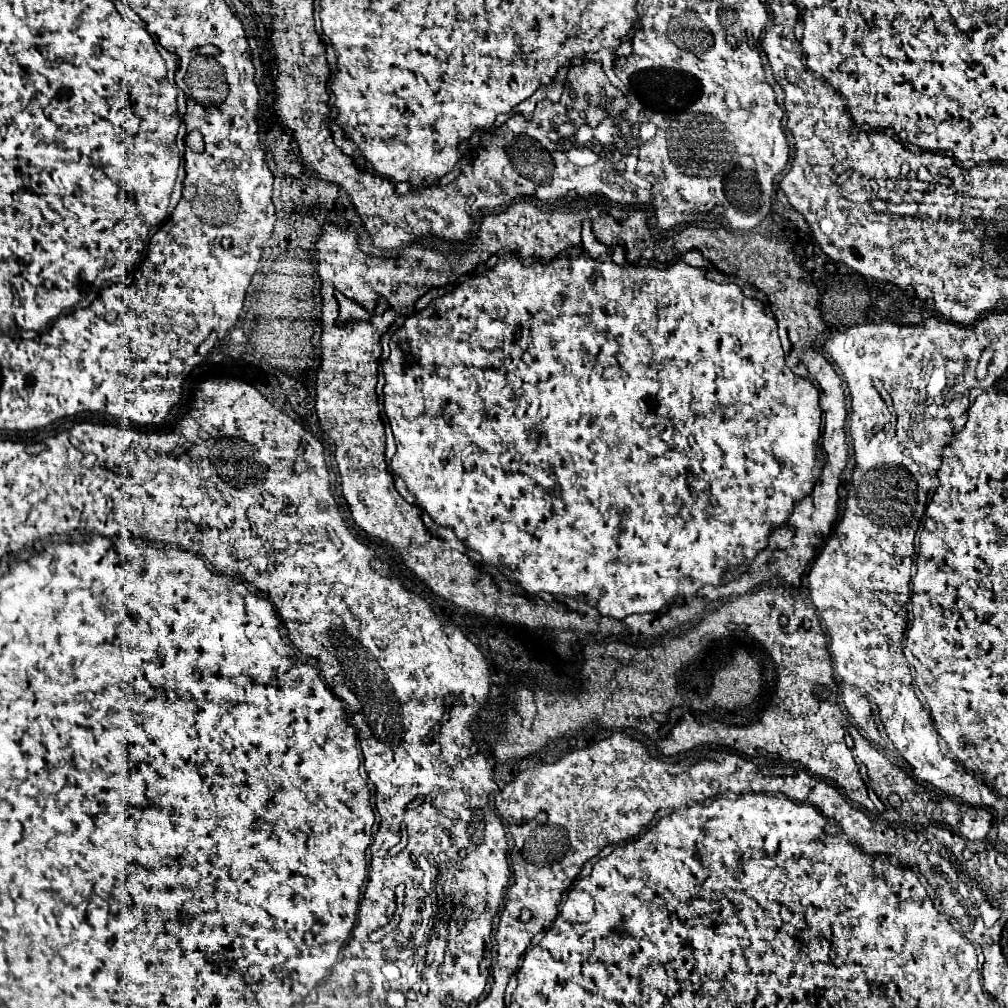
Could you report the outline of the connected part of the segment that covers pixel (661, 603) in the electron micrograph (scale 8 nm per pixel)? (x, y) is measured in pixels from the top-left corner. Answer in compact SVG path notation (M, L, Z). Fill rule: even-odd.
M516 201L516 203L512 203L512 205L510 205L510 207L508 207L508 209L506 209L506 211L504 211L504 213L500 213L500 215L486 215L486 217L484 217L484 219L482 219L482 223L480 223L480 229L478 229L478 235L476 235L476 239L474 239L474 243L472 243L472 245L468 245L468 247L466 247L466 249L464 249L464 251L458 251L458 249L452 249L452 251L450 251L450 253L448 253L448 251L440 251L440 249L436 249L436 247L426 247L426 245L422 245L422 243L412 243L412 245L408 245L408 247L404 247L404 249L402 249L402 253L400 253L400 255L398 255L398 257L374 257L374 255L366 255L366 253L362 253L362 251L360 251L360 235L358 235L358 231L356 231L356 227L350 227L350 225L336 225L336 223L332 223L332 221L326 221L326 223L324 223L324 225L322 225L322 235L320 235L320 237L318 237L318 241L316 241L316 261L318 261L318 269L316 269L316 273L318 273L318 279L320 279L320 297L322 297L322 317L320 317L320 325L322 325L322 335L320 335L320 367L318 367L318 371L316 371L316 413L318 413L318 421L320 421L320 427L322 427L322 429L324 429L324 431L326 431L326 433L328 433L328 435L330 435L330 439L332 439L332 441L334 441L334 443L336 443L336 463L338 463L338 469L340 469L340 477L342 477L342 493L344 493L344 499L346 499L346 501L348 501L348 505L350 505L350 513L352 513L352 519L354 519L354 521L356 521L356 525L360 525L360 527L362 527L362 529L364 529L364 531L366 531L366 533L368 533L368 535L374 535L374 537L378 537L378 539L382 539L382 541L388 541L388 543L390 543L390 545L392 545L392 547L394 547L394 549L398 549L398 553L400 553L400 557L402 557L402 561L404 561L404 565L406 565L406 569L408 569L408 571L412 571L412 573L414 573L414 575L416 575L416 577L418 577L418 579L420 579L420 581L424 581L424 583L426 583L426 585L428 585L428 587L430 587L430 591L432 591L432 593L434 593L434 595L438 595L438 597L442 597L442 599L446 599L446 601L450 601L450 603L454 603L454 605L456 605L456 607L462 607L462 609L466 609L466 611L470 611L470 613L478 613L478 615L484 615L484 617L498 617L498 619L500 619L500 621L504 621L504 623L510 623L510 625L518 625L518 627L526 627L526 629L528 629L528 631L530 631L530 633L532 633L532 635L536 635L536 633L544 633L544 635L546 635L546 637L548 637L548 639L550 639L550 641L552 641L552 643L554 643L554 651L556 651L556 653L558 653L558 655L560 655L560 657L572 657L572 651L574 651L574 649L572 649L572 645L574 645L574 641L576 641L576 637L572 637L572 635L574 635L574 633L576 633L576 629L574 629L574 627L572 627L572 625L570 625L570 619L556 619L556 615L554 615L554 611L556 611L556 603L554 603L554 599L550 599L550 597L548 597L548 603L542 603L542 605L540 605L540 603L536 603L536 601L534 601L534 599L528 599L528 597L526 597L526 593L528 593L528 595L536 595L536 593L540 593L540 591L548 591L548 593L552 593L552 595L564 595L564 597L570 597L570 599L576 599L576 601L582 601L582 603L584 603L584 605L590 605L590 607L594 607L594 609L596 609L596 611L598 611L598 613L600 613L600 615L602 615L602 617L608 617L608 619L624 619L624 617L626 617L626 615L632 615L632 613L660 613L660 611L666 611L666 609L668 609L668 607L670 607L670 609L669 609L669 613L664 613L664 614L659 614L659 615L657 615L657 617L656 617L656 619L655 619L655 621L653 621L653 623L652 623L652 627L656 627L656 625L658 625L658 619L660 619L660 617L662 617L662 615L674 615L674 617L670 617L670 619L666 619L666 621L678 621L678 619L680 619L680 615L682 615L682 617L684 617L684 615L688 615L688 617L690 617L690 619L688 619L688 621L684 621L684 623L680 623L680 625L676 625L676 627L681 627L681 626L683 626L683 625L685 625L685 623L686 623L686 622L687 622L687 623L690 623L690 622L692 622L692 621L693 621L693 620L694 620L694 618L695 618L695 617L696 617L696 613L695 613L695 612L696 612L696 610L697 610L697 611L699 611L699 608L700 608L700 607L701 607L701 605L700 605L700 604L696 604L696 605L695 605L695 606L696 606L696 607L697 607L697 608L696 608L696 609L695 609L695 606L694 606L694 602L695 602L695 600L696 600L696 602L701 602L701 600L702 600L702 599L703 599L703 598L706 598L706 597L709 597L709 595L711 595L711 601L714 601L714 600L717 600L717 599L718 599L718 598L720 598L720 597L737 597L737 596L740 596L740 595L743 595L743 594L745 594L745 593L747 593L747 592L748 592L748 591L750 591L750 590L751 590L751 589L754 589L754 587L758 587L758 585L762 585L762 583L764 583L764 581L768 581L768 579L770 579L770 578L771 578L771 577L777 577L777 578L778 578L778 579L780 579L780 581L782 581L782 583L785 583L785 584L786 584L786 585L788 585L788 586L793 586L793 587L794 587L794 588L798 588L798 587L799 587L799 586L800 586L800 584L801 584L801 577L802 577L802 573L804 573L804 572L805 572L805 570L806 570L806 567L808 567L808 565L810 565L810 561L812 561L812 559L814 559L814 557L816 557L816 553L818 553L818 547L822 547L822 545L824 545L824 541L826 541L826 537L828 537L828 535L830 535L830 529L832 529L832 525L834 525L834 521L836 521L836 519L838 519L838 503L839 503L839 496L838 496L838 488L839 488L839 486L840 486L840 485L841 485L841 475L842 475L842 471L844 471L844 467L846 467L846 463L848 463L848 459L849 459L849 453L848 453L848 445L846 445L846 433L844 433L844 423L846 423L846 415L848 415L848 413L846 413L846 397L844 397L844 387L842 387L842 381L840 381L840 377L838 377L838 375L836 375L836 373L834 373L834 367L832 367L832 365L830 365L830 363L828 363L828 359L826 359L826 357L824 357L824 355L822 355L822 353L820 353L820 351L818 351L818 349L816 349L816 347L800 347L800 349L792 349L792 353L790 353L790 359L788 359L788 363L790 363L790 367L792 367L792 369L790 369L790 367L788 367L788 365L786 365L786 361L784 361L784 353L785 353L785 355L786 355L786 356L788 356L788 341L790 341L790 337L788 337L788 321L778 321L778 319L774 319L774 315L772 315L772 313L776 313L776 291L778 291L778 295L780 295L780 293L782 293L782 295L784 295L784 297L786 297L786 295L788 295L788 301L792 301L792 303L794 303L794 297L796 297L796 303L798 303L798 301L800 301L800 303L802 303L802 295L804 295L804 293L806 293L806 291L808 291L808 287L810 287L810 289L812 289L812 295L808 295L808 293L806 293L806 295L804 295L804 297L810 297L810 299L814 299L814 291L816 291L816 313L818 313L818 309L820 309L820 307L818 307L818 299L820 299L820 293L818 293L818 287L816 287L816 281L814 281L814 279L812 279L812 273L810 273L810 271L806 271L806 269L804 269L804 267L802 267L802 263L800 263L800 257L798 257L798 255L796 255L796 253L794 253L794 249L792 249L792 243L790 243L790 241L788 241L788 239L778 239L778 237L768 237L768 235L760 235L760 233L734 233L734 231L728 231L728 229L726 229L726 227L718 227L718 229L714 229L714 231L710 231L710 229L702 229L702 227L696 227L696 225L688 225L688 227L686 227L686 229L682 229L682 231L680 231L680 233L672 233L672 235L670 235L670 237L668 237L668 241L666 241L666 249L670 249L670 253L674 253L674 251L676 251L676 255L682 255L682 253L686 253L686 251L690 251L690 249L694 249L694 247L696 247L696 249L698 249L698 251L700 251L700 253L702 253L702 255L704 255L704 257L706 257L706 259L708 259L708 261L710 261L710 263L712 263L712 267L714 267L714 269L718 269L718 271L724 271L724 273L730 273L730 275L738 275L738 277L739 277L739 279L740 279L740 285L720 285L720 283L716 283L716 281L712 281L712 279L708 279L708 277L706 277L706 275L708 275L708 269L706 269L706 267L692 267L692 265L688 265L688 263L684 263L684 261L678 261L678 263L672 263L672 265L666 265L666 267L662 267L662 269L660 269L660 267L658 267L658 265L656 265L656 267L654 267L654 265L634 265L634 263L632 263L632 249L636 249L636 245L638 245L638 243L648 243L648 211L646 211L646 209L630 209L630 211L626 211L626 209L618 209L618 207L614 207L614 209L610 209L610 211L606 211L606 207L604 207L604 205L602 205L602 203L598 203L598 205L590 205L590 207L586 207L586 209L554 209L554 211L542 211L542 209L540 209L540 207L536 207L536 205L534 205L534 203L530 203L530 201ZM584 217L586 217L586 219L592 219L592 227L594 227L594 233L596 233L596 239L598 239L598 241L600 241L600 243L606 243L606 245L626 245L626 259L628 259L628 261L630 261L630 263L624 263L624 265L618 265L618 263L614 263L614 261L612 261L612 251L608 251L608 253L604 253L604 255L600 255L600 257L598 257L598 259L594 259L594 257L590 257L590 255L588 255L588 251L582 251L582 253L580 253L580 255L576 255L576 257L572 257L572 255L566 255L566 257L558 257L558 255L560 255L560 253L562 253L562 251L566 251L566 249L570 249L570 247L574 247L574 245L580 245L580 223L582 223L582 219L584 219ZM498 251L514 251L514 253L504 253L504 255L500 255L500 257L498 257L498 263L496 263L496 265L494 265L494 267L492 267L492 269L490 269L490 271L484 271L484 273L478 273L478 275L472 275L472 279L466 279L466 281L462 281L462 283L458 283L458 285L454 285L454 289L452 289L452 291L448 291L448 293L446 293L446 295L442 295L442 297L436 297L436 299L432 299L432 301L430 301L430 303L428 303L428 307L424 307L424 309L422 309L422 311L414 311L414 313L412 313L412 311L410 311L410 309L412 309L412 307L414 307L414 301L416 301L416 299L418 299L418 297L422 297L422 295L424 295L424 293L426 293L426 291L428 291L428 289L430 289L430 287L444 287L444 285L446 285L446 261L450 261L450 259L458 259L458 261L456 261L456 263L458 263L458 265L456 265L456 269L454 269L454 273L470 273L470 271L472 271L472 269L474 269L474 267L476 267L476 265L478 265L478 263L482 263L482 261L486 261L486 259L488 259L488 257L490 257L490 255L492 255L492 253L498 253ZM516 255L518 255L518 257L522 257L522 259L526 259L526 257L532 257L532 255L534 255L534 257L542 257L542 259L544 259L544 261L548 261L548 257L550 257L550 255L552 255L552 259L554 259L554 257L556 257L556 259L554 259L554 261L550 261L550 263L546 263L546 271L536 271L536 269L534 269L534 267L526 267L526 265L522 265L522 261L520 261L520 259L518 259L518 257L516 257ZM753 285L754 285L754 287L756 287L756 289L760 289L760 291L762 291L762 295L760 295L760 299L762 299L762 301L766 301L766 303L768 303L768 305L770 305L770 309L771 309L771 312L772 312L772 313L770 313L770 311L766 311L766 303L762 303L762 301L758 301L758 299L750 299L750 297L746 297L746 296L747 296L747 293L746 293L746 292L747 292L747 291L749 291L749 287L753 287ZM340 292L341 292L341 293L343 293L343 294L344 294L344 295L345 295L345 296L346 296L346 297L348 297L348 299L352 299L352 301L354 301L354 303L358 303L358 305L360 305L360 307L362 307L362 309L366 309L366 311L368 311L368 313L370 313L370 315L372 315L372 319L368 319L368 321L350 321L350 323L346 323L346 325L342 325L342 327L340 327L340 325L338 325L338 323L336 323L336 319L338 319L338 315L340 315L340 307L338 307L338 299L336 299L336 293L340 293ZM380 297L384 297L384 299L386 299L386 301L388 301L388 303L390 303L390 309L388 309L388 311L386 311L386 313L384 313L384 315L376 315L376 313L374 313L374 311L376 311L376 307L378 307L378 299L380 299ZM402 311L410 311L410 313L406 313L406 319L404 319L404 325L402 325L402 327L400 327L400 329L398 329L398 331L394 331L394 333L392 333L392 339L390 339L390 357L388 357L388 359L386 359L386 361L384 361L384 363L382 363L382 369L384 369L384 377L386 377L386 383L384 383L384 389L382 389L382 391L384 391L384 409L386 409L386 417L388 417L388 421L390 421L390 427L392 427L392 433L394 433L394 441L396 441L396 455L394 455L394 459L392 459L392 473L394 473L394 475L398 475L398 477L400 477L400 479L402 479L402 481L404 481L404 483L406 483L406 487L408 487L408 491L410 491L410 493L412 493L412 495L414 495L414 497L416 497L416 505L418 505L418 507L420 507L420 509L422 509L422 511L426 511L426 513L428 513L428 517L430 517L430 519L432 519L432 521L434 521L434 523L436 523L436 525L440 525L440 527L450 527L450 529L452 529L452 531L454 531L454 533L456 533L456 537L458 537L458 541L462 541L462 545L464 545L464 547L468 547L468 549L472 549L472 551L476 551L476 553L478 553L478 555L480 555L480 563L482 563L482 565L484 565L484 567L492 567L492 569L496 569L496 571L498 571L498 573L500 573L500 575L502 575L502 577L506 577L506 579L508 579L508 581L514 581L514 583L512 583L512 589L504 589L504 595L502 595L502 591L500 591L500 589L502 589L502 585L506 585L506 579L502 579L502 577L494 577L494 575L484 575L484 573L480 573L480 571L478 571L478 567L476 567L476 565L478 565L478 555L474 555L474 553L472 553L472 551L466 551L466 549L464 549L464 547L460 547L460 543L458 543L458 541L456 541L456 539L454 539L454 533L452 533L452 531L450 531L450 529L442 529L442 535L440 535L440 537L442 537L442 541L440 541L440 539L436 539L436 537L434 537L434 535L432 535L432 533L428 533L428 529L426 529L426 527L424 527L424 523L422 523L422 511L420 511L420 509L418 509L418 507L416 507L416 505L410 505L410 503L406 503L406 501L404 501L404 499L402 499L402 497L400 497L400 495L398 495L398 491L396 491L396 489L394 489L394 479L392 479L392 475L390 475L390 473L388 473L388 469L386 469L386 457L384 457L384 449L386 449L386 437L374 437L374 435L370 435L370 437L368 437L368 435L366 435L366 433L358 433L358 431L368 431L368 429L370 429L370 431L374 431L374 429L382 429L382 421L380 421L380 417L378 417L378 397L376 397L376 391L374 391L374 389L376 389L376 381L378 381L378 374L379 374L379 366L380 366L380 364L381 364L381 360L382 360L382 359L381 359L381 354L382 354L382 348L381 348L381 344L380 344L380 342L381 342L381 337L380 337L380 335L382 335L382 333L384 333L384 331L386 331L386 329L388 329L388 327L390 327L390 325L392 325L392 323L394 323L394 319L396 319L396 317L398 317L398 315L400 315L400 313L402 313ZM806 373L808 373L808 375L810 375L810 377L812 377L812 381L814 381L814 383L816 383L816 385L818 385L818 387L820 387L820 388L821 388L821 390L822 390L822 392L823 392L823 393L822 393L822 399L820 399L820 391L818 391L818 387L816 387L816 385L814 385L814 383L812 383L812 381L810 381L810 379L808 379L808 377L800 377L800 375L806 375ZM826 387L832 387L832 395L830 395L830 405L822 405L822 409L824 409L824 411L828 411L828 407L830 407L830 411L829 411L829 412L830 412L830 417L827 417L827 416L826 416L826 431L824 431L824 435L822 435L822 441L820 441L820 425L822 425L822 411L820 411L820 405L818 405L818 399L820 399L820 401L824 401L824 397L828 397L828 395L826 395ZM370 403L374 403L374 409L376 409L376 411L372 411L372 417L370 417L370 413L368 413L368 417L364 417L364 413L362 413L362 417L358 417L358 419L354 419L354 409L370 409L370 407L368 407L368 405L370 405ZM788 519L790 519L790 531L788 531L788 529L782 529L782 531L776 531L776 533L774 533L774 535L772 535L772 531L774 531L774 529L778 529L778 527L782 527L782 525L784 525L784 527L788 527Z

